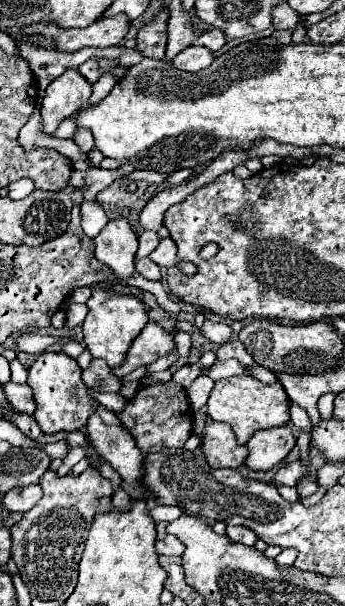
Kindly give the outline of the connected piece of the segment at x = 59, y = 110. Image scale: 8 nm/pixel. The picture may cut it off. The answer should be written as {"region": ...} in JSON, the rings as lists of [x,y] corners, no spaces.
{"region":[[[65,70],[63,76],[55,78],[47,86],[45,98],[41,102],[43,134],[53,136],[59,122],[69,116],[75,116],[87,104],[89,96],[91,84],[77,70]]]}

